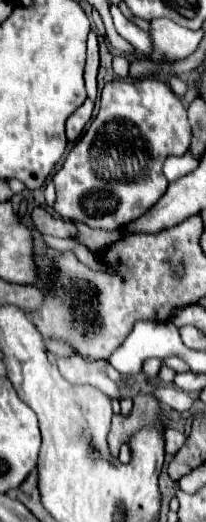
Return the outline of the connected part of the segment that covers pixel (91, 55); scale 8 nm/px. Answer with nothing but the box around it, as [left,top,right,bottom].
[85,31,99,101]

